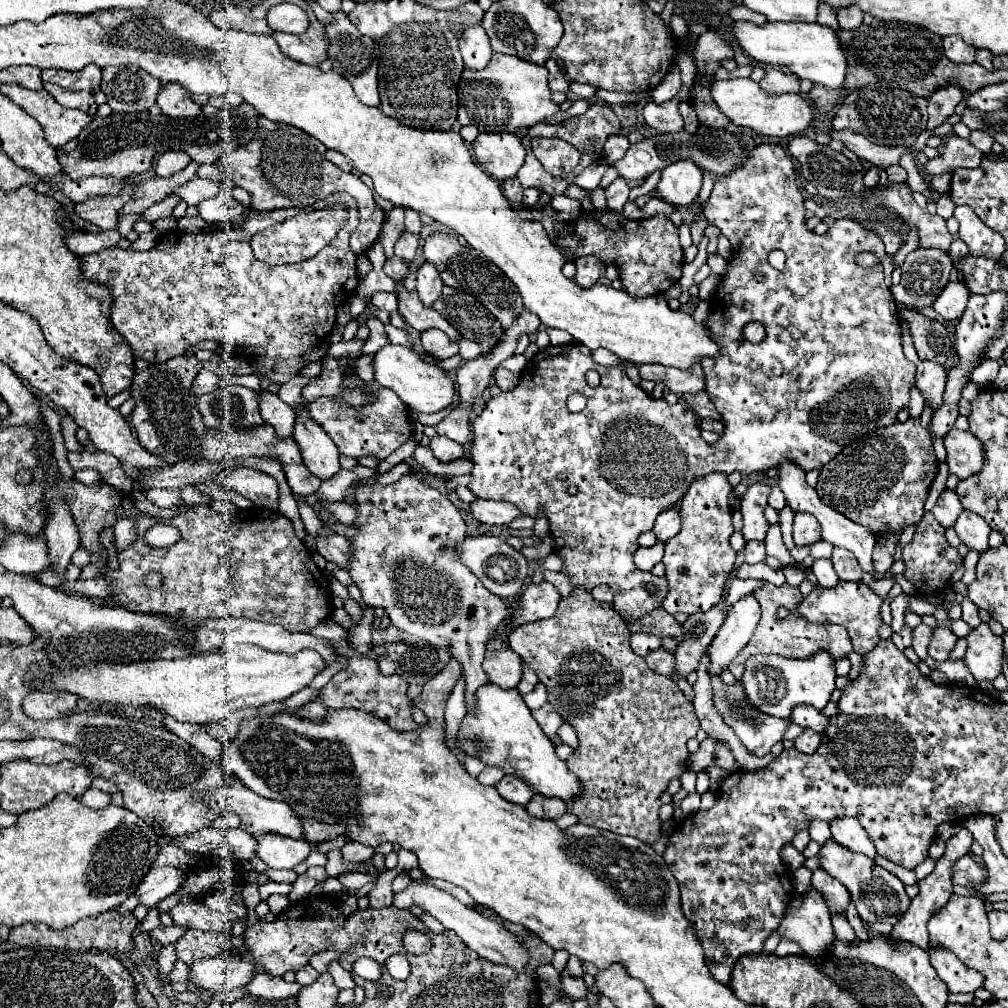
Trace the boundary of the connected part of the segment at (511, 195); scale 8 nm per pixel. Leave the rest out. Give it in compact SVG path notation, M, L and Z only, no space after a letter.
M516 177L504 181L504 197L506 197L512 205L522 203L522 185L518 183Z

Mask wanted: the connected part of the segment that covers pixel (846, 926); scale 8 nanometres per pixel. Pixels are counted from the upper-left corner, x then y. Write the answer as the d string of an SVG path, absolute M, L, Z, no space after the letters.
M832 913L832 925L834 925L834 933L842 943L854 943L856 941L856 933L850 927L850 923L846 921L846 915L842 913Z

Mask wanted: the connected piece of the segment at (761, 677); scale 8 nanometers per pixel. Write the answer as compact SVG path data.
M816 651L808 659L784 659L776 655L754 655L746 661L746 673L742 675L744 691L760 711L768 715L782 717L790 715L790 707L794 705L812 705L818 711L830 701L830 693L834 691L834 659L828 651Z

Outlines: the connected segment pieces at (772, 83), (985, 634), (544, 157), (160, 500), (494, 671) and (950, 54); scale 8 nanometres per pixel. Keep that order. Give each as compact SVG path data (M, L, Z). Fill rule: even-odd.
M770 67L764 75L764 79L760 81L760 87L766 91L800 91L800 79L794 73L784 73L776 67Z
M986 623L978 625L968 635L968 651L964 661L976 679L994 681L1002 673L1002 657L1004 641L994 635Z
M532 139L530 149L540 159L544 169L556 179L562 179L580 163L580 151L566 141Z
M154 489L154 491L146 491L146 497L150 503L154 503L160 509L178 507L184 503L180 497L180 489Z
M502 649L496 653L486 653L482 669L486 671L490 683L496 683L502 689L514 689L522 677L522 659L510 651Z
M950 35L942 39L944 43L944 55L952 61L952 63L974 63L974 53L976 49L968 43L964 43L958 35Z

